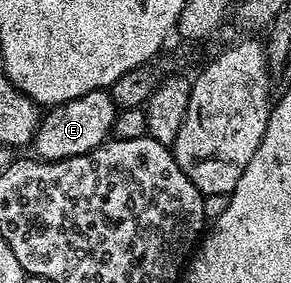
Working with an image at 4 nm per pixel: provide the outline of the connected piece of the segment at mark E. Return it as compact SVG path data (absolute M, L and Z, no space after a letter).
M100 90L81 94L81 98L73 98L64 104L56 104L50 109L51 112L42 117L39 122L39 129L35 131L33 141L34 155L40 160L64 160L74 156L89 156L93 149L100 148L107 143L115 127L115 117L117 115L117 105L115 99L111 97L110 91Z

